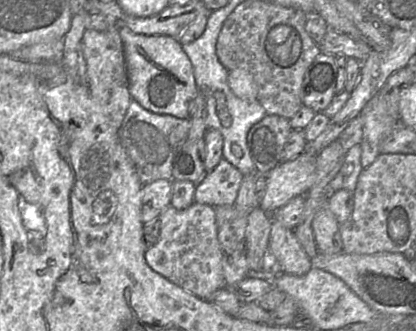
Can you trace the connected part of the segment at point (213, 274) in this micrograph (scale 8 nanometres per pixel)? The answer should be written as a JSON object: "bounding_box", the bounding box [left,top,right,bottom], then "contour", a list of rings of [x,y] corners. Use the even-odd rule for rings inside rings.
{"bounding_box":[146,202,226,302],"contour":[[[194,202],[186,209],[177,210],[170,205],[157,219],[160,221],[160,236],[155,245],[147,248],[146,263],[154,271],[185,291],[209,302],[214,292],[226,288],[222,267],[222,250],[217,235],[215,207]]]}

